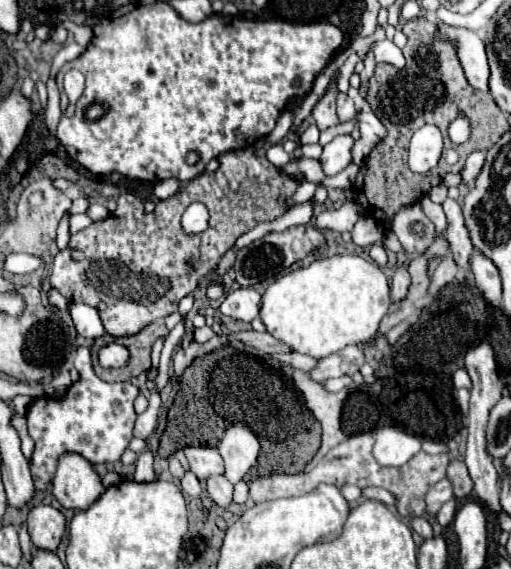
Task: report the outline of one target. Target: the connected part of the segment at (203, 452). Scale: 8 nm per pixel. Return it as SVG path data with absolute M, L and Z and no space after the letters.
M186 447L184 455L190 463L190 471L202 481L210 475L224 473L224 461L216 447Z

